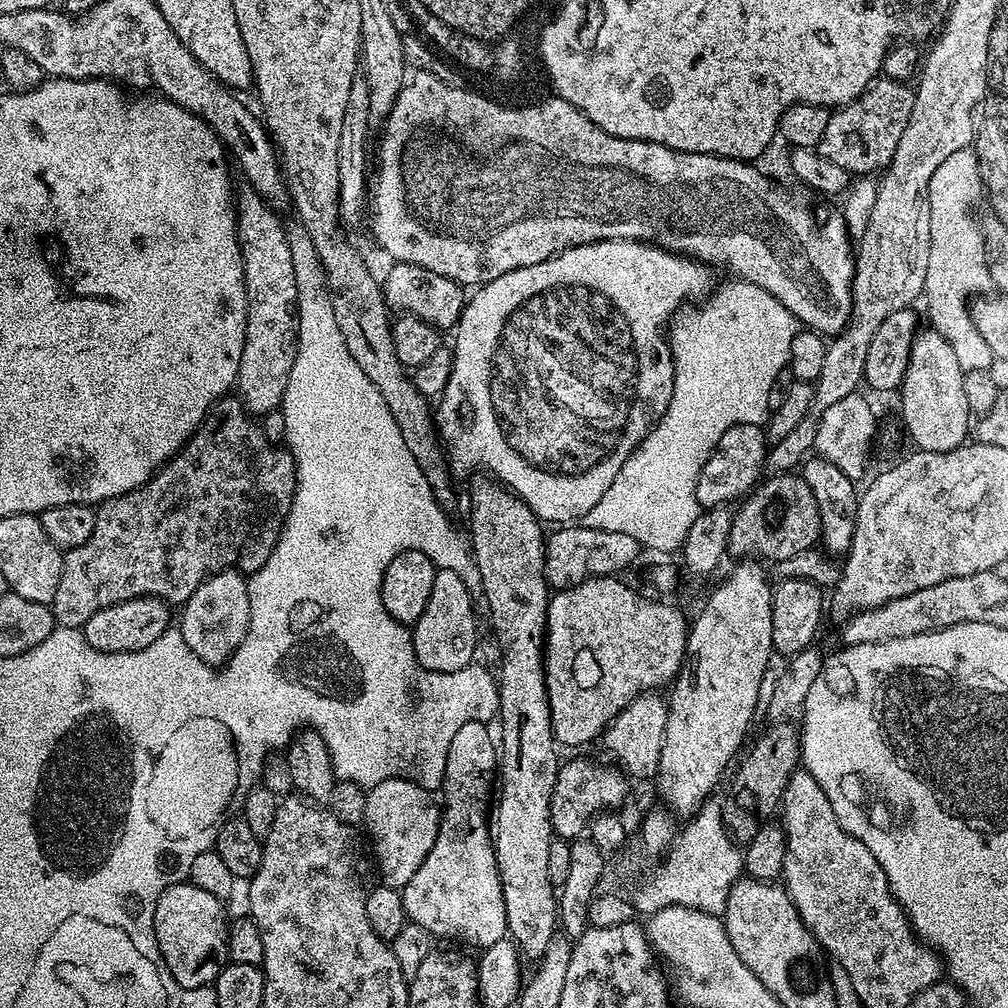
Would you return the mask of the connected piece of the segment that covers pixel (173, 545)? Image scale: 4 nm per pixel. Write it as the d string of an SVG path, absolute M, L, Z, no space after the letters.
M221 398L217 400L212 405L211 412L204 417L200 427L196 429L196 433L151 480L147 480L141 488L135 488L133 492L122 494L117 500L104 501L95 509L96 521L90 538L86 542L82 542L82 546L67 549L63 553L58 590L54 590L54 598L50 605L52 617L61 628L80 630L83 629L89 618L98 614L98 610L120 604L124 600L137 600L139 596L156 595L169 605L182 606L190 598L190 594L194 594L194 590L198 590L198 586L210 573L222 572L233 566L238 566L239 571L245 574L258 571L266 562L266 558L270 558L276 539L280 536L280 529L284 527L284 520L288 517L295 493L296 463L287 447L277 446L268 441L261 432L261 425L249 415L239 399Z

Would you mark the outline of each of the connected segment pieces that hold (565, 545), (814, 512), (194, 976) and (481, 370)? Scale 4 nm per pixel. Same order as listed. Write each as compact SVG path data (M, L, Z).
M560 526L547 537L544 550L544 576L553 589L559 590L573 584L581 584L589 576L620 574L642 553L641 544L630 534L607 532L601 528Z
M776 474L771 478L773 480L765 479L753 488L739 505L741 508L734 512L732 533L728 535L729 557L775 562L817 547L820 540L820 515L812 487L800 474Z
M190 882L172 884L158 898L158 906L154 910L154 934L158 942L158 950L170 970L170 974L184 988L207 988L215 985L218 974L223 970L228 958L229 917L224 917L225 901L214 898L214 894L194 886Z
M600 240L596 244L583 244L577 248L567 248L566 251L560 253L559 256L551 256L549 260L538 262L534 266L526 266L518 270L510 270L510 274L502 274L502 278L494 278L489 284L479 285L475 289L476 292L467 297L464 305L464 312L460 315L460 323L454 329L456 335L456 344L451 345L453 354L453 366L450 370L449 381L446 382L445 390L439 397L434 408L434 419L436 422L437 433L446 449L446 459L448 467L453 477L460 478L467 472L472 472L475 468L489 468L491 475L495 477L499 483L505 488L511 488L516 495L521 496L530 506L530 510L542 522L548 520L552 526L560 526L565 522L576 522L585 516L593 506L600 501L602 494L606 494L606 490L610 490L610 486L614 482L614 478L618 478L618 470L622 470L622 466L626 462L626 458L630 458L630 454L636 447L643 442L649 430L652 429L656 421L661 420L666 414L666 410L670 406L670 398L674 394L674 362L672 361L672 349L669 341L666 339L666 325L677 315L680 303L687 298L688 295L700 296L704 298L713 291L714 283L712 284L713 269L707 264L699 263L689 257L681 256L675 252L667 252L665 248L658 248L655 244L643 244L641 240Z

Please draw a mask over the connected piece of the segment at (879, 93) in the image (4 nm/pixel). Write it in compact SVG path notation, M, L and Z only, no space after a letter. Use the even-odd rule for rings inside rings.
M887 78L877 79L869 88L860 95L856 100L852 100L849 104L843 105L836 115L833 115L830 126L826 126L826 134L822 134L822 142L818 146L818 151L821 155L830 159L831 162L836 162L838 166L846 170L849 174L876 174L888 167L888 163L894 158L894 150L898 150L898 142L902 139L902 130L906 130L906 122L910 122L910 110L914 106L915 91L902 80L889 80Z

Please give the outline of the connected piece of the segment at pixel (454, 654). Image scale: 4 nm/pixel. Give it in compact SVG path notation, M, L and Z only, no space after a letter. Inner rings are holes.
M445 568L437 571L430 602L422 610L416 623L411 625L412 649L417 665L425 672L454 672L473 663L476 652L476 612L472 609L474 593L454 574Z

